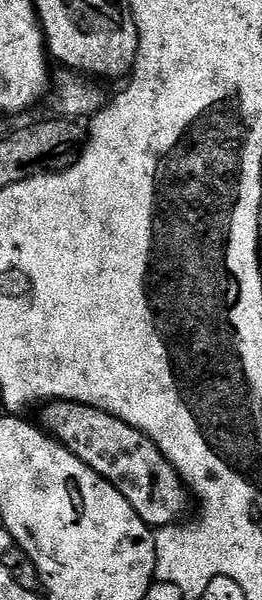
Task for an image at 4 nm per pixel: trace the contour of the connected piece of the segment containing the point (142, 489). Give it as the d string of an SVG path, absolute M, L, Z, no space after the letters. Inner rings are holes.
M52 400L41 410L40 427L71 450L79 462L91 466L95 474L111 482L111 486L115 486L115 490L131 502L135 514L139 514L139 518L143 518L150 528L165 528L186 519L185 511L189 508L189 500L191 504L191 493L175 466L171 466L169 459L159 450L159 446L155 446L155 442L151 442L151 438L147 438L147 434L83 402Z

